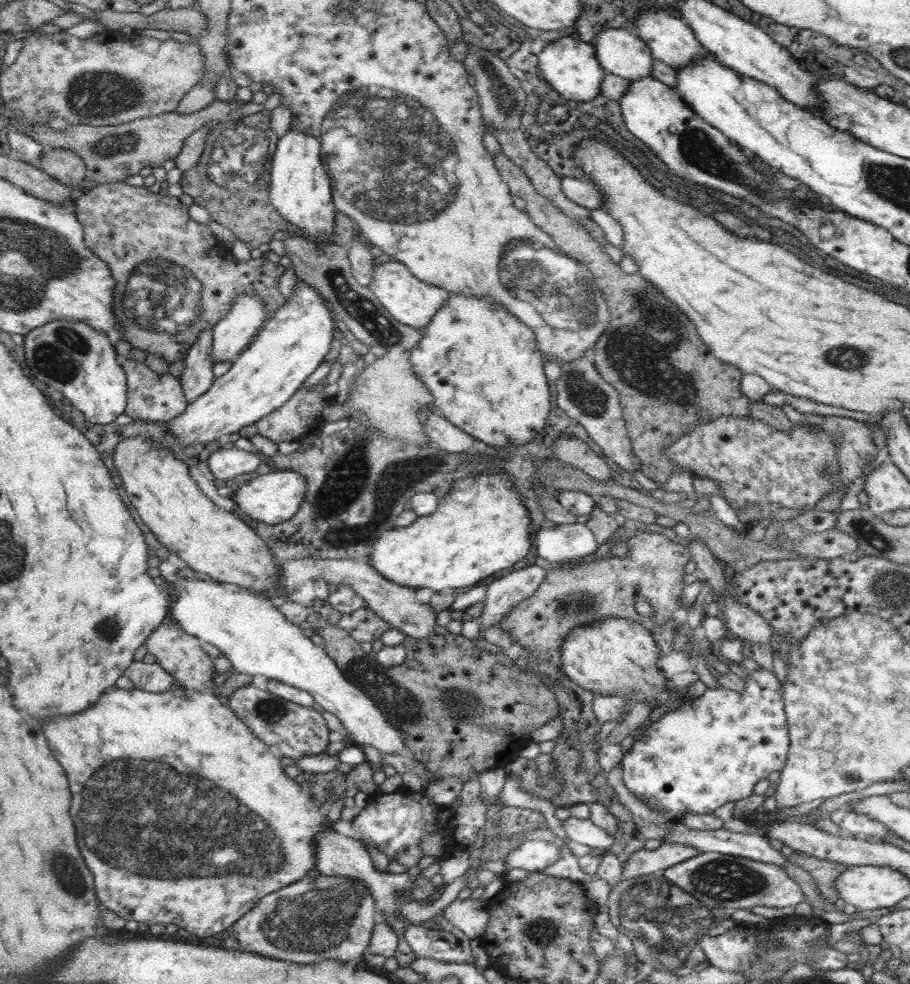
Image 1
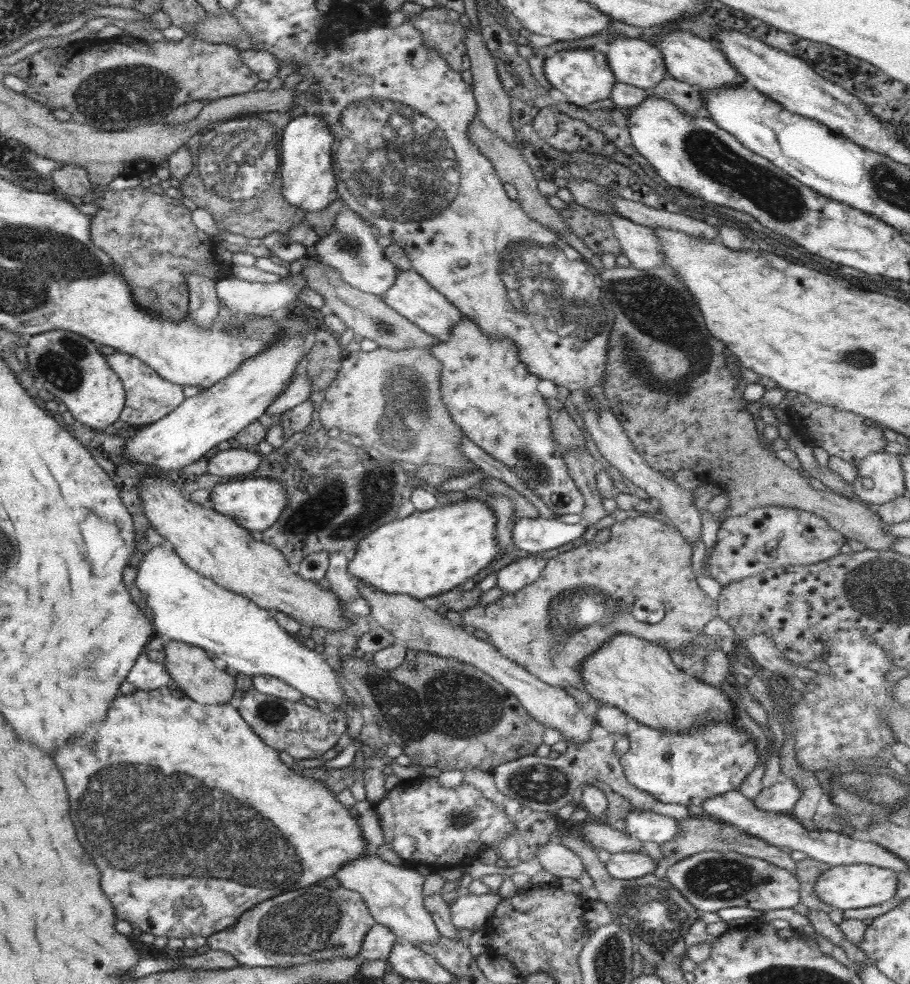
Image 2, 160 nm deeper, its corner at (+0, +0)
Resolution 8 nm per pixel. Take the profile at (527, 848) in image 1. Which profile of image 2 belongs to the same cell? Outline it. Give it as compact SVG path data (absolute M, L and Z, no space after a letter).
M562 843L543 844L536 857L542 868L558 878L568 877L578 880L585 870L580 857Z

